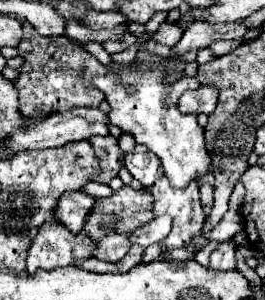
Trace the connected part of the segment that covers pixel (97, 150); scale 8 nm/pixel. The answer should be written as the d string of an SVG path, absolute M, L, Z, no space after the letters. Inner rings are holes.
M108 134L108 136L94 136L88 142L94 148L94 154L100 166L100 174L94 178L94 182L108 184L124 168L124 154L118 146L118 140L112 134Z

